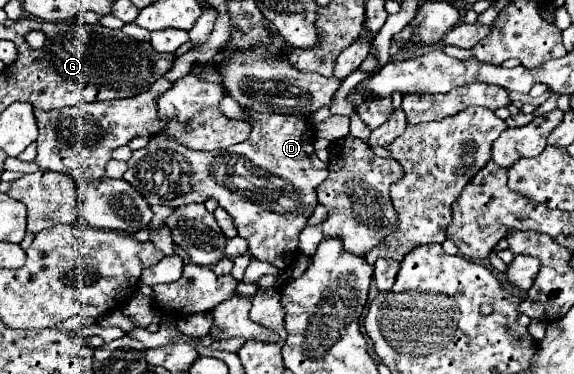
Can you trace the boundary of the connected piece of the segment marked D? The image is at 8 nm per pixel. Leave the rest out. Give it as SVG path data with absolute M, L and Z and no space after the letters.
M249 113L255 117L249 139L225 151L193 151L165 135L151 137L147 147L133 151L123 179L151 205L181 207L215 199L231 215L239 237L249 243L251 257L273 263L283 271L297 255L299 233L317 205L315 189L327 179L329 171L315 155L315 133L305 119Z

